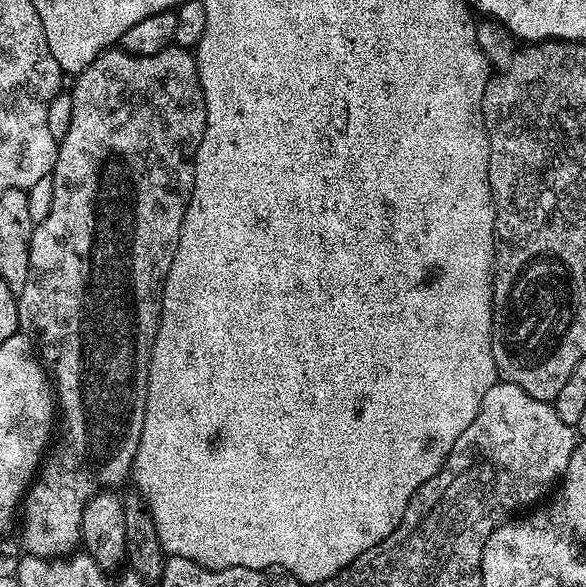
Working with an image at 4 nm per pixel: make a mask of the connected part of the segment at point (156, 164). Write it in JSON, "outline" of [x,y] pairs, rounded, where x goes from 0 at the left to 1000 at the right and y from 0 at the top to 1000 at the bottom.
{"outline":[[[294,77],[259,94],[222,94],[208,83],[184,83],[167,94],[143,121],[133,123],[130,135],[135,136],[130,138],[128,150],[119,150],[118,155],[125,172],[125,199],[118,206],[111,233],[99,239],[101,264],[94,269],[94,290],[85,296],[90,308],[90,353],[84,356],[84,370],[77,370],[77,376],[58,382],[49,424],[53,463],[46,467],[43,486],[29,503],[32,555],[53,579],[75,627],[84,634],[90,647],[90,673],[97,681],[97,739],[36,859],[39,925],[46,930],[44,937],[78,954],[85,954],[96,942],[137,930],[142,869],[150,850],[171,833],[201,831],[201,823],[215,809],[218,814],[225,804],[251,695],[253,586],[271,566],[271,540],[278,533],[278,479],[285,474],[292,446],[302,431],[312,371],[319,361],[319,348],[326,344],[329,284],[323,276],[323,259],[345,237],[353,211],[346,153],[340,143],[340,109],[334,95],[311,80]]]}

